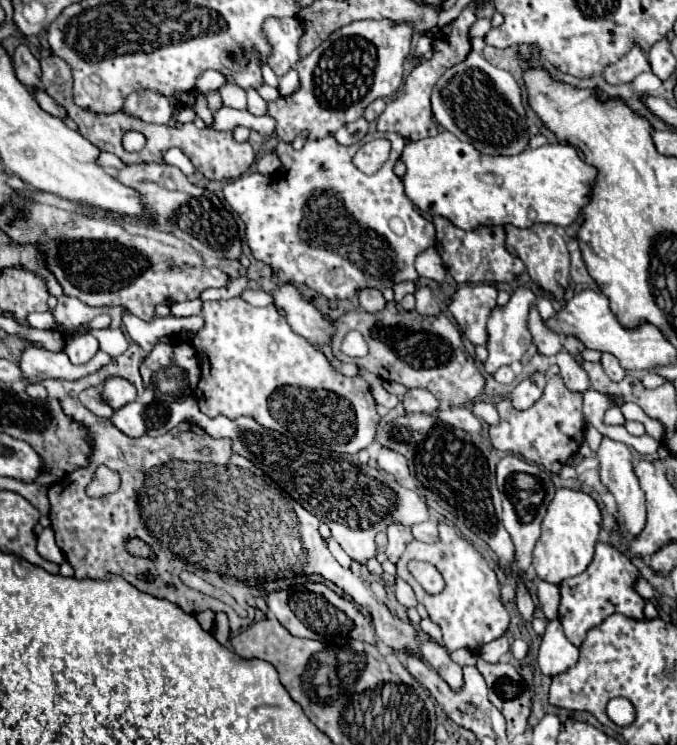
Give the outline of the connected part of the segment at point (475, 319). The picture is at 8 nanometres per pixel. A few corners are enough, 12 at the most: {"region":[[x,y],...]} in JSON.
{"region":[[463,285],[449,311],[473,345],[487,343],[497,289]]}

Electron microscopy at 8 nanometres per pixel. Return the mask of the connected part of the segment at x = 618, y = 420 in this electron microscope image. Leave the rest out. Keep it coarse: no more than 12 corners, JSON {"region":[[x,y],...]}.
{"region":[[619,407],[605,413],[605,425],[625,425]]}

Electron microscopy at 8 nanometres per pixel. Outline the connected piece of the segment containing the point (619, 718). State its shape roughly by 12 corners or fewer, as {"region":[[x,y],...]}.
{"region":[[611,699],[608,717],[619,726],[635,721],[635,709],[627,699]]}

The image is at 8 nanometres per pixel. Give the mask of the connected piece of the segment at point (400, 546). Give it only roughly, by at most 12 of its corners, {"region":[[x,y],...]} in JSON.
{"region":[[391,525],[387,529],[387,559],[395,565],[413,535],[409,527]]}

